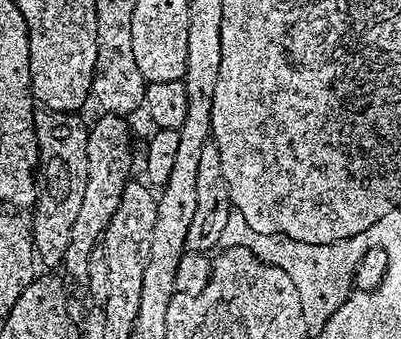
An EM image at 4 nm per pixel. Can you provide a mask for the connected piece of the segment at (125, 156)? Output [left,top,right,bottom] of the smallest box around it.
[62,115,131,279]

